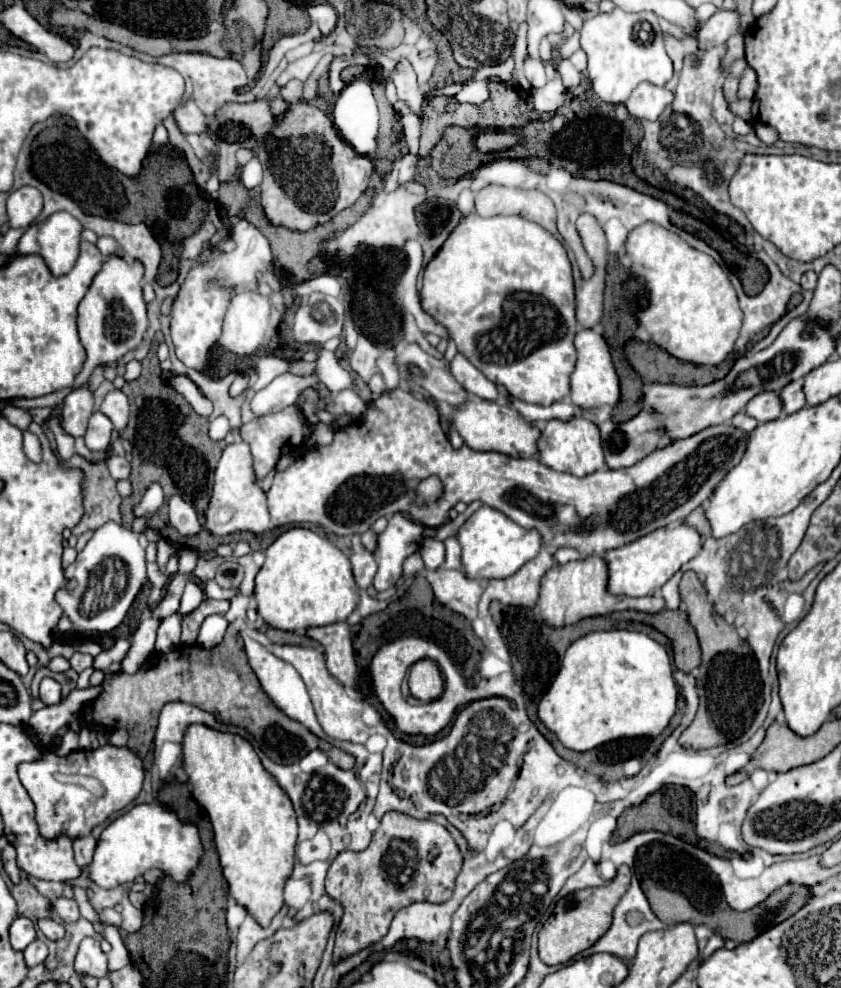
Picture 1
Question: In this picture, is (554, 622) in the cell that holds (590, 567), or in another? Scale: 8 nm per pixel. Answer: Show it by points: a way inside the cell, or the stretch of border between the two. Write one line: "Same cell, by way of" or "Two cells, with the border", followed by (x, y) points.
Same cell, by way of (557, 618)

